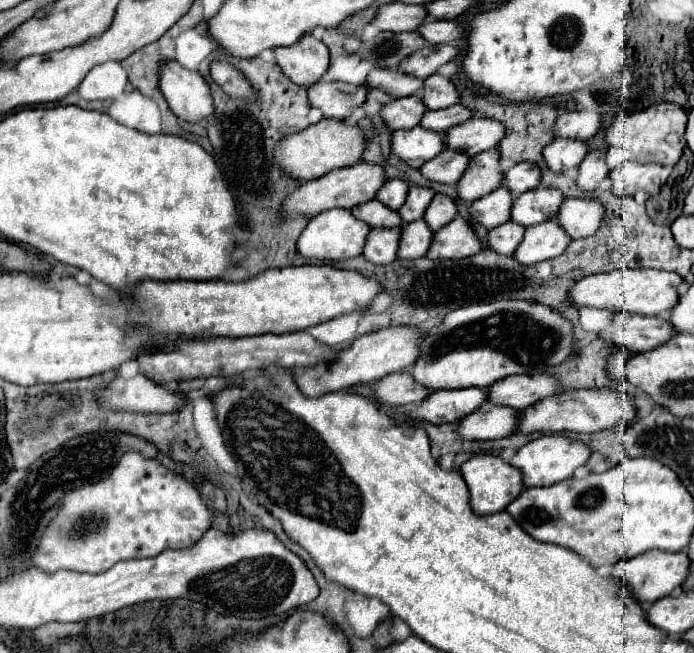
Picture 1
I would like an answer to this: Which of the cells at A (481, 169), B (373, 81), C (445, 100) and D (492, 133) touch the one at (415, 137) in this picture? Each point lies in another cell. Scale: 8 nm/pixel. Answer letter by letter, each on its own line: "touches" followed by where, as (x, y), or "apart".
A: apart
B: apart
C: apart
D: touches (444, 140)

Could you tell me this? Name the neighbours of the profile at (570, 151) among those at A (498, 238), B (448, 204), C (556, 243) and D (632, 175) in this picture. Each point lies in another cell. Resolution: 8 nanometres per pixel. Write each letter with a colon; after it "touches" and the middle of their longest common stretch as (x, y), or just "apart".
A: apart
B: apart
C: apart
D: apart

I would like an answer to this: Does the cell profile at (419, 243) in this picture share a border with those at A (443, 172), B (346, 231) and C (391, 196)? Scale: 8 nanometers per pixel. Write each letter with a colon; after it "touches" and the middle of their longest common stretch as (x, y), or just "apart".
A: apart
B: apart
C: apart

